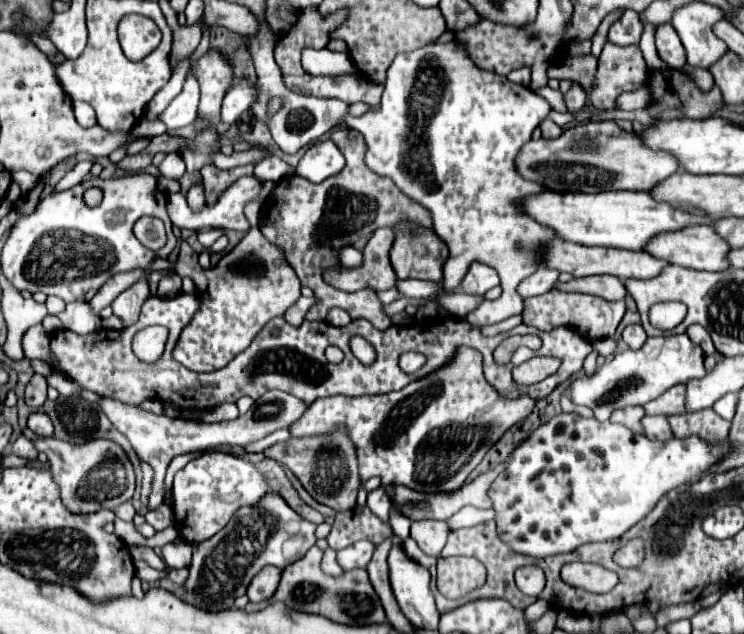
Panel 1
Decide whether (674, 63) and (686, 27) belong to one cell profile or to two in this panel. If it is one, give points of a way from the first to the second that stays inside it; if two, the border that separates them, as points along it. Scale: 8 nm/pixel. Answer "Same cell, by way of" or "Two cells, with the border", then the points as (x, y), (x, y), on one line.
Two cells, with the border (669, 23), (673, 24), (685, 48), (686, 64)

